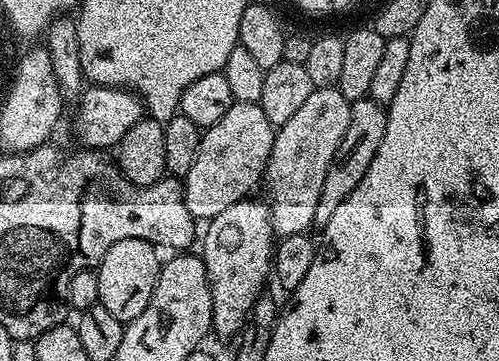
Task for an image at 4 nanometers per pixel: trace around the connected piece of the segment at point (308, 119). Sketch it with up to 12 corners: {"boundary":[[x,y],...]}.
{"boundary":[[315,88],[265,173],[276,237],[315,224],[351,101]]}

